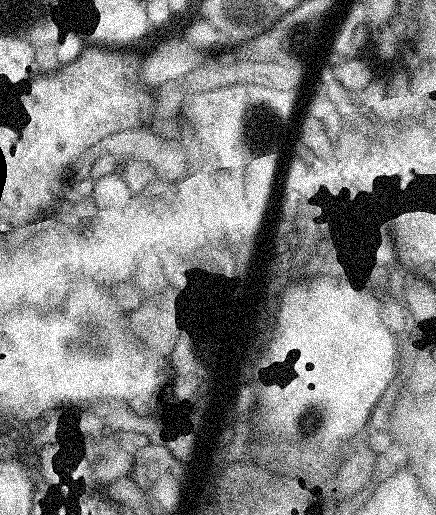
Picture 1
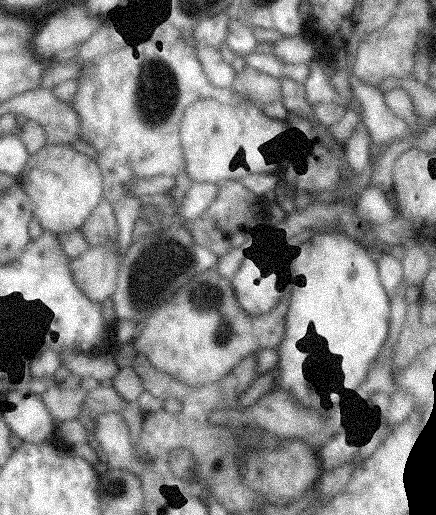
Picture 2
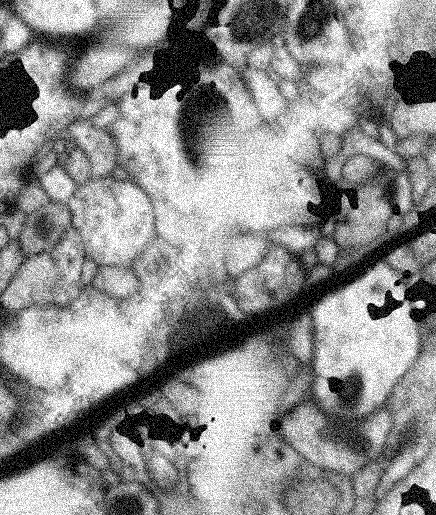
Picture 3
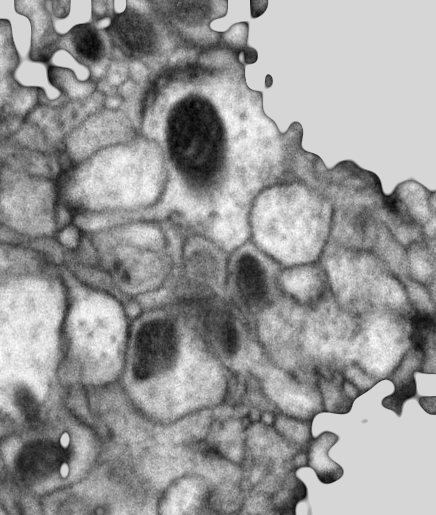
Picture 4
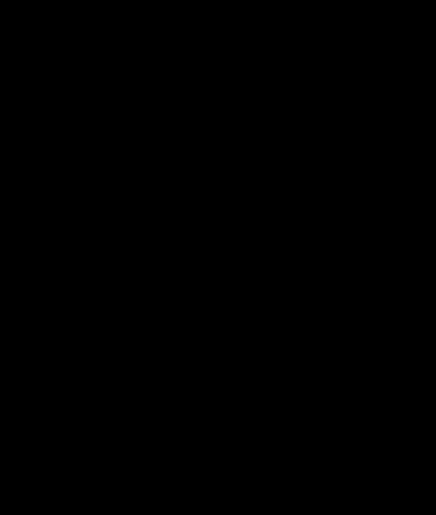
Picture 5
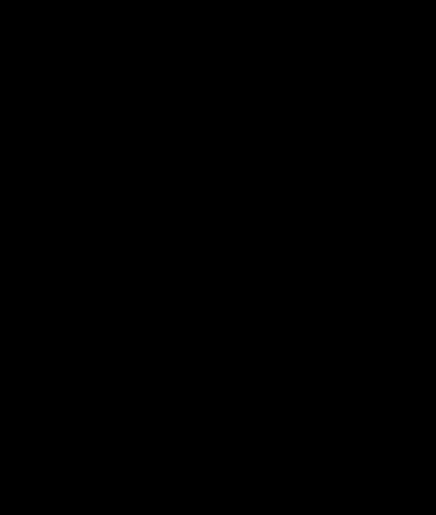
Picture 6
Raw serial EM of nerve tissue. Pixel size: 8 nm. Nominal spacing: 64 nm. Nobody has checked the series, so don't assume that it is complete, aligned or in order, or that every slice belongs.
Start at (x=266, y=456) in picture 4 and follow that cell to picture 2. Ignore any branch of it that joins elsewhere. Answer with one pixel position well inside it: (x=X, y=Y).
(x=99, y=400)

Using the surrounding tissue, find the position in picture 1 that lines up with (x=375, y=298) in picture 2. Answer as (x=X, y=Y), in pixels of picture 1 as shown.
(x=385, y=341)

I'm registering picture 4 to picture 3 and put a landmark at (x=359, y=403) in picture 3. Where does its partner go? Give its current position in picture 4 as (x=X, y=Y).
(x=28, y=426)

